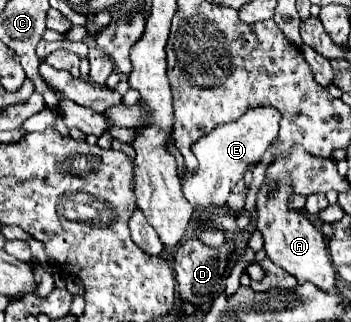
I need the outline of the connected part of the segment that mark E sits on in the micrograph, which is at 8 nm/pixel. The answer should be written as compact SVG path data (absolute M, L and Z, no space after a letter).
M271 106L251 108L239 120L235 120L231 124L223 124L223 126L215 128L211 134L203 136L199 142L195 142L193 154L199 160L199 168L193 174L185 172L183 182L181 182L187 202L197 210L223 208L233 186L245 176L245 172L253 164L257 164L261 160L263 152L277 140L279 120L281 120L279 112Z

